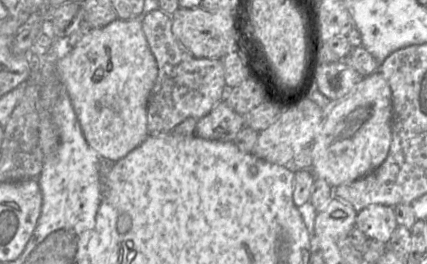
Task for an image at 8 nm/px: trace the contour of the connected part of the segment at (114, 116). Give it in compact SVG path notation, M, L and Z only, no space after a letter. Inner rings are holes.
M141 18L135 20L116 19L105 27L93 29L79 45L74 47L65 57L57 61L55 69L60 84L62 85L71 100L84 138L86 139L89 146L94 149L102 159L117 162L127 156L134 149L139 147L150 135L147 128L147 105L150 94L156 82L158 67L155 57L152 54L144 35Z

